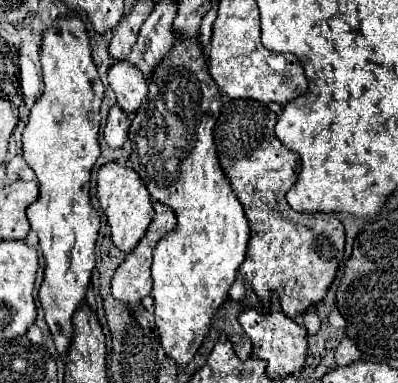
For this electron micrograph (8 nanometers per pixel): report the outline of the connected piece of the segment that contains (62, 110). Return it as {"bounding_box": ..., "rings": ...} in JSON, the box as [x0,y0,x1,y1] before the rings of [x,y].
{"bounding_box":[22,18,104,356],"rings":[[[60,18],[52,24],[52,28],[44,32],[40,62],[42,62],[44,92],[40,100],[32,106],[30,120],[22,132],[24,160],[36,172],[40,194],[38,200],[26,208],[26,216],[30,220],[32,230],[40,238],[40,250],[46,260],[44,280],[38,290],[38,300],[44,308],[44,318],[52,332],[56,350],[60,352],[60,356],[66,356],[68,344],[72,344],[72,314],[76,314],[78,308],[86,304],[86,290],[94,268],[94,246],[100,230],[100,216],[90,204],[88,190],[90,190],[90,170],[100,156],[98,130],[100,130],[100,104],[104,96],[104,86],[92,62],[90,40],[80,18]]]}

